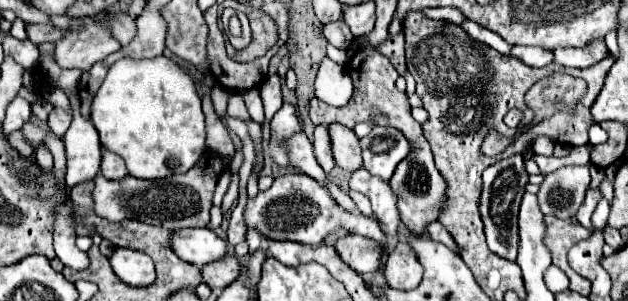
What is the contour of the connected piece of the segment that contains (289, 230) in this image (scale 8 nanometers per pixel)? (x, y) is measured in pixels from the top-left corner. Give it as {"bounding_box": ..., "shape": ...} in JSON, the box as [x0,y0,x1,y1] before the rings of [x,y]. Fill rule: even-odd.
{"bounding_box":[245,172,389,272],"shape":[[[291,172],[291,174],[275,178],[273,186],[267,192],[259,192],[255,198],[247,200],[245,220],[247,220],[247,226],[257,228],[265,238],[293,240],[293,242],[301,242],[301,244],[309,244],[309,246],[321,244],[325,240],[325,236],[337,228],[343,228],[351,234],[361,234],[365,238],[375,240],[383,248],[379,272],[383,272],[383,268],[385,268],[385,260],[387,260],[389,250],[387,250],[387,238],[381,232],[379,224],[369,216],[363,216],[359,210],[355,210],[355,212],[343,210],[331,198],[327,188],[321,186],[317,180],[313,180],[307,174]]]}

